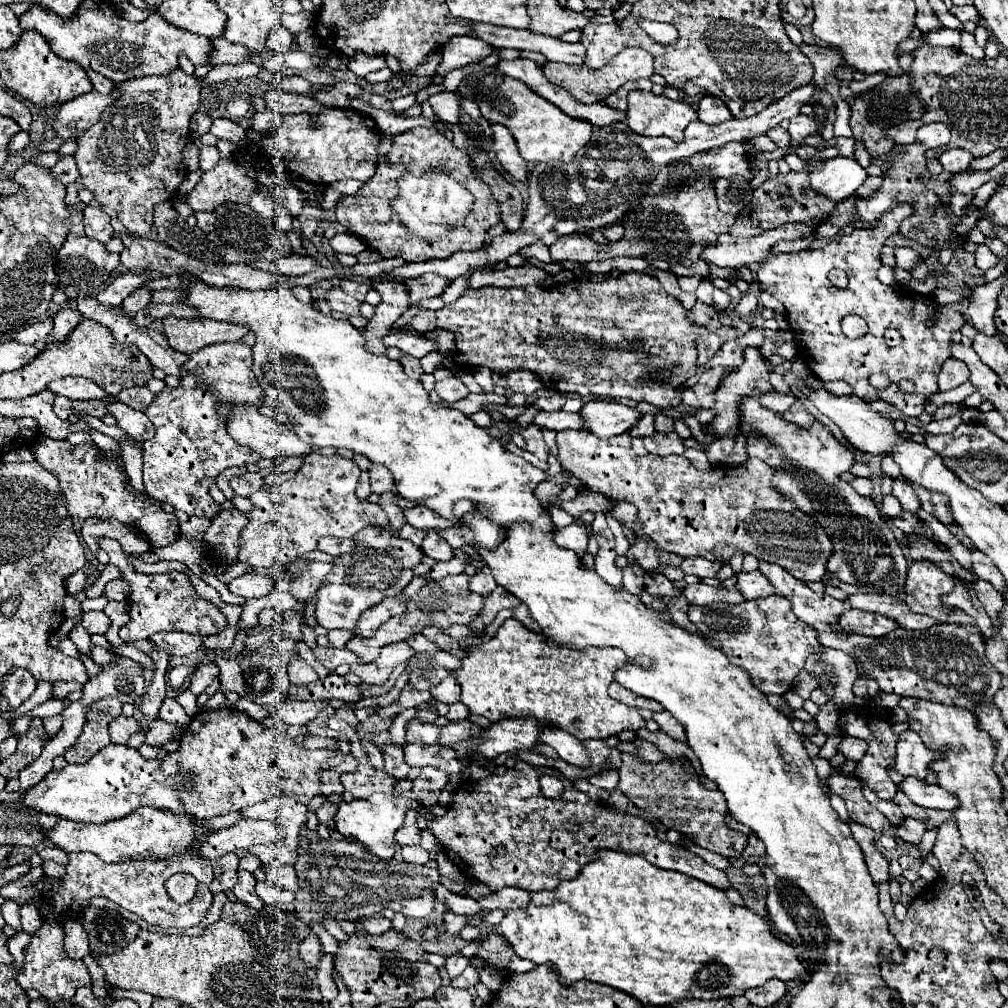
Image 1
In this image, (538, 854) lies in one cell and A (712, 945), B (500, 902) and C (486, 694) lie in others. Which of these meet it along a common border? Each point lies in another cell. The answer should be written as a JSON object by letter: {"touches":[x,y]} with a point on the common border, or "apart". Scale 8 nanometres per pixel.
{"A":{"touches":[638,855]},"B":{"touches":[513,886]},"C":"apart"}

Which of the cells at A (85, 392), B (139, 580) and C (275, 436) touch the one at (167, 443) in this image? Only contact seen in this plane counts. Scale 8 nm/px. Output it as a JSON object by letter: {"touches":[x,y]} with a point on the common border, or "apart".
{"A":"apart","B":"apart","C":{"touches":[226,425]}}

